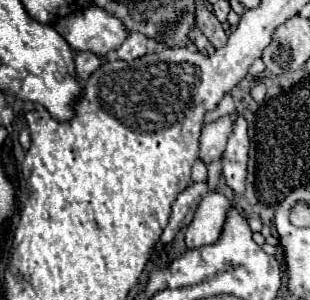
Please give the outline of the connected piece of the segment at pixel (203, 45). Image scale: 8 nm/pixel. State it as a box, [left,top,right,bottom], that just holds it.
[190,27,214,55]

